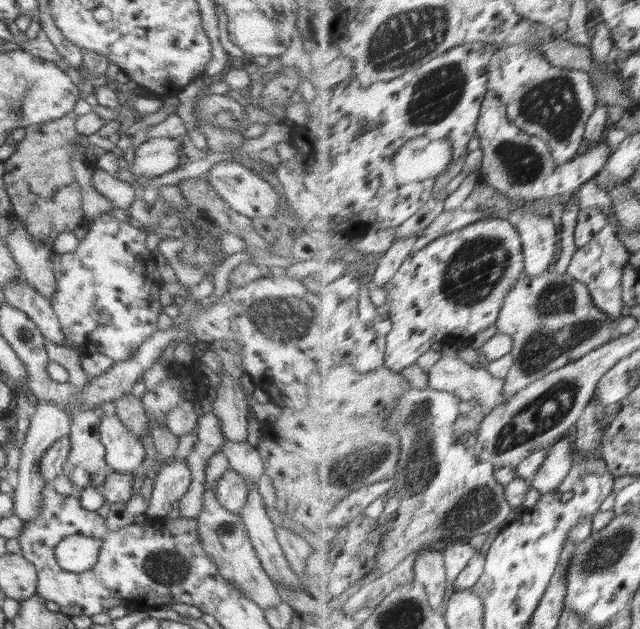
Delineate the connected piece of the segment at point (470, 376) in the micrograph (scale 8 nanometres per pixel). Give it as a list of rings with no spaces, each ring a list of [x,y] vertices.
[[[454,346],[444,350],[444,358],[439,360],[430,372],[429,387],[432,389],[450,392],[456,394],[464,402],[474,401],[483,405],[485,411],[499,408],[502,404],[506,404],[508,400],[504,400],[505,379],[497,378],[491,374],[491,371],[479,364],[468,364],[466,360],[462,360],[458,355],[459,351]]]

